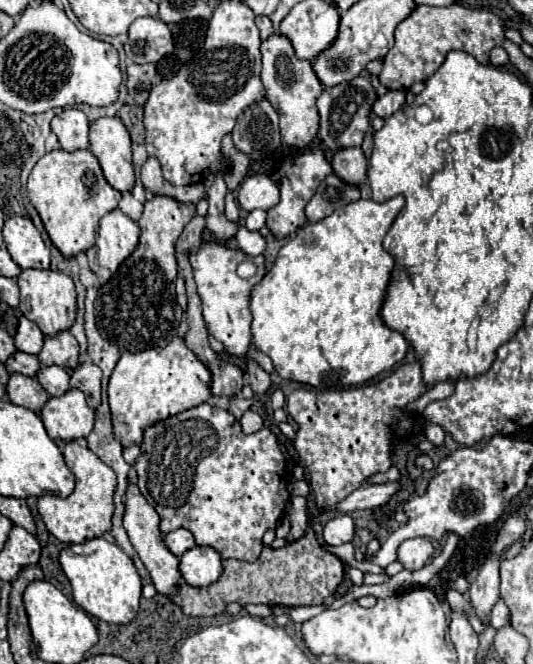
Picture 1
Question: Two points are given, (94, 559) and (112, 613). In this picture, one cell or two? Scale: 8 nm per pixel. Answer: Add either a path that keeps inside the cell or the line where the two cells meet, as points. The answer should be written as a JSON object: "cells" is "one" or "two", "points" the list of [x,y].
{"cells":"one","points":[[107,586],[114,589]]}

